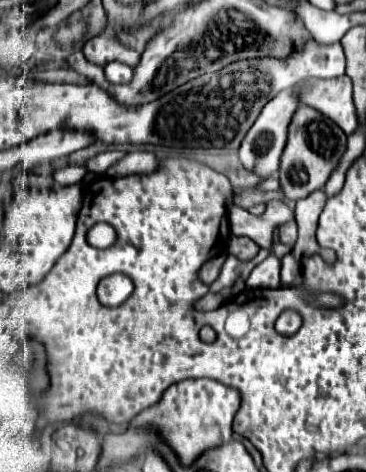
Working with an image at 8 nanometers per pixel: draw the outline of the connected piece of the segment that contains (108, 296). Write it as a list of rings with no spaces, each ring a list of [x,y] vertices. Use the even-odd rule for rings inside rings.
[[[115,273],[101,279],[97,287],[99,303],[105,307],[115,307],[115,305],[119,307],[119,303],[129,299],[131,293],[133,293],[133,281],[123,273]]]

